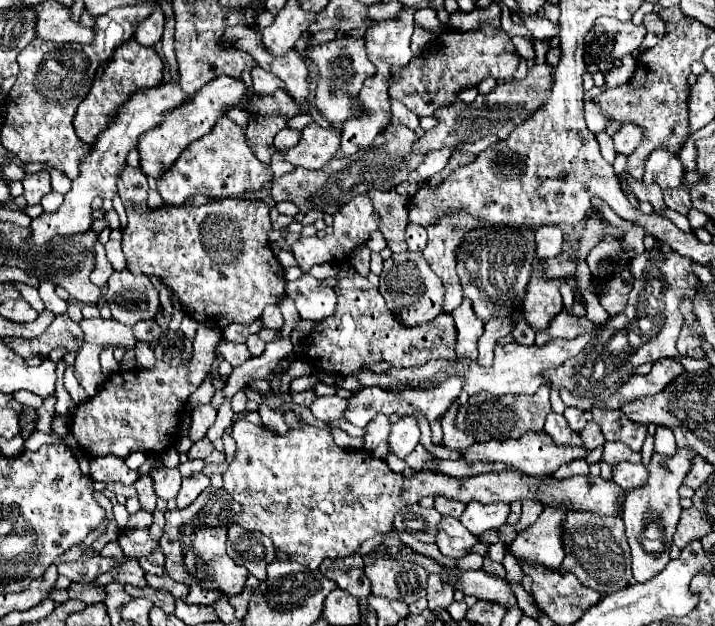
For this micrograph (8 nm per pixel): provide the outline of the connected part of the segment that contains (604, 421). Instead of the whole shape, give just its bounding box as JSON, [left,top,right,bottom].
[593,409,647,451]

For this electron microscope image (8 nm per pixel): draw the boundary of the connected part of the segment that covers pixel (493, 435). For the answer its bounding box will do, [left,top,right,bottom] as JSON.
[457,385,551,443]

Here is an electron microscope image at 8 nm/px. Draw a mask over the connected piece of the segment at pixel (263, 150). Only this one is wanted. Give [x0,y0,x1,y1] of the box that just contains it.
[247,115,287,163]

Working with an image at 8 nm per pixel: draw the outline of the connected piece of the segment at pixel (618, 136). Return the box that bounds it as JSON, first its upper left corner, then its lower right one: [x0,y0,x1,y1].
[613,123,643,155]

